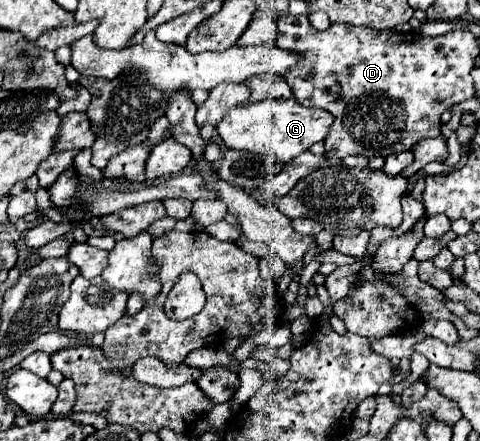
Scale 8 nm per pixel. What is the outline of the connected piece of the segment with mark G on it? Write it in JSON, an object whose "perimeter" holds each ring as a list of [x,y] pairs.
{"perimeter":[[[294,97],[288,101],[268,99],[260,103],[244,103],[236,109],[230,109],[228,115],[220,121],[216,127],[222,141],[228,149],[240,149],[240,151],[254,151],[260,155],[276,157],[282,163],[292,161],[296,155],[308,151],[314,143],[324,141],[330,133],[330,125],[334,123],[334,117],[316,107],[304,107]]]}

